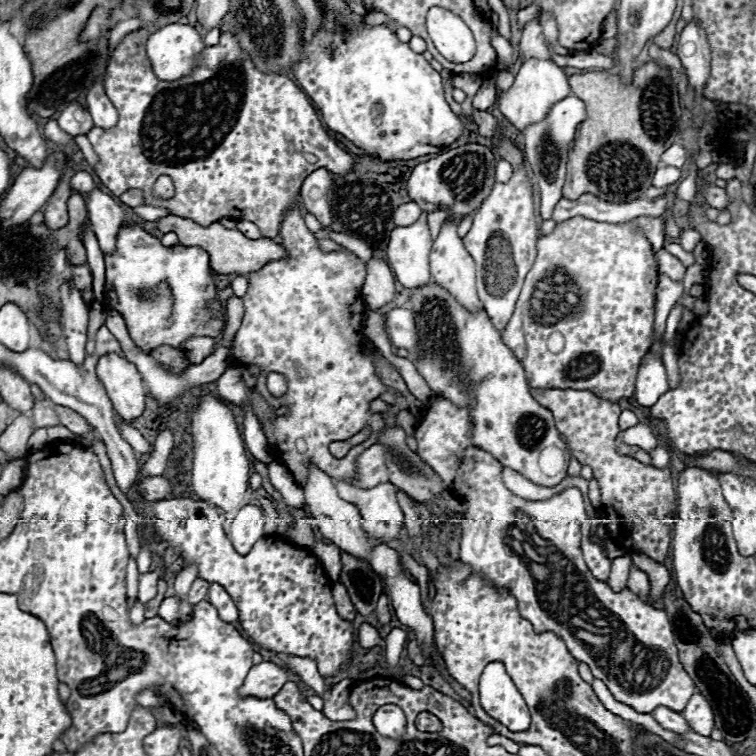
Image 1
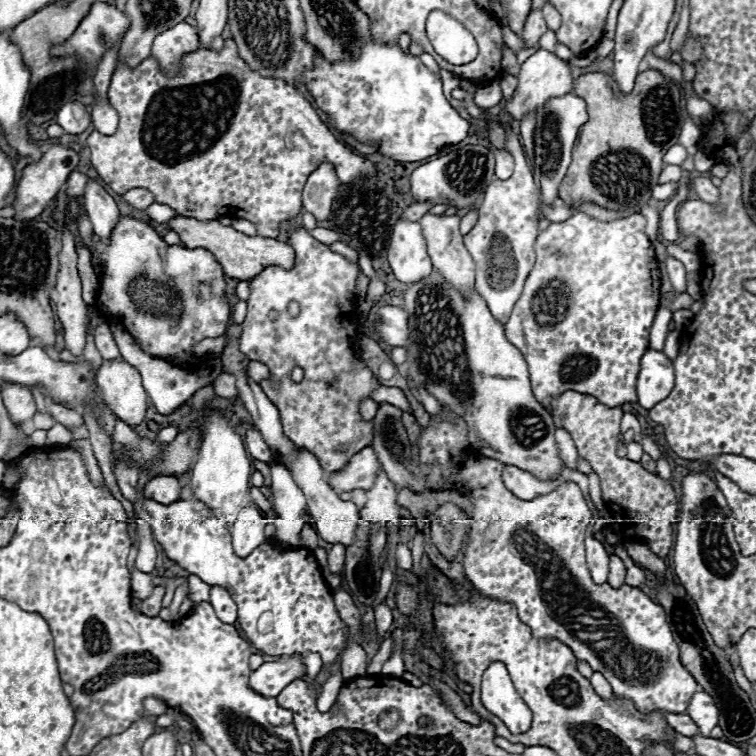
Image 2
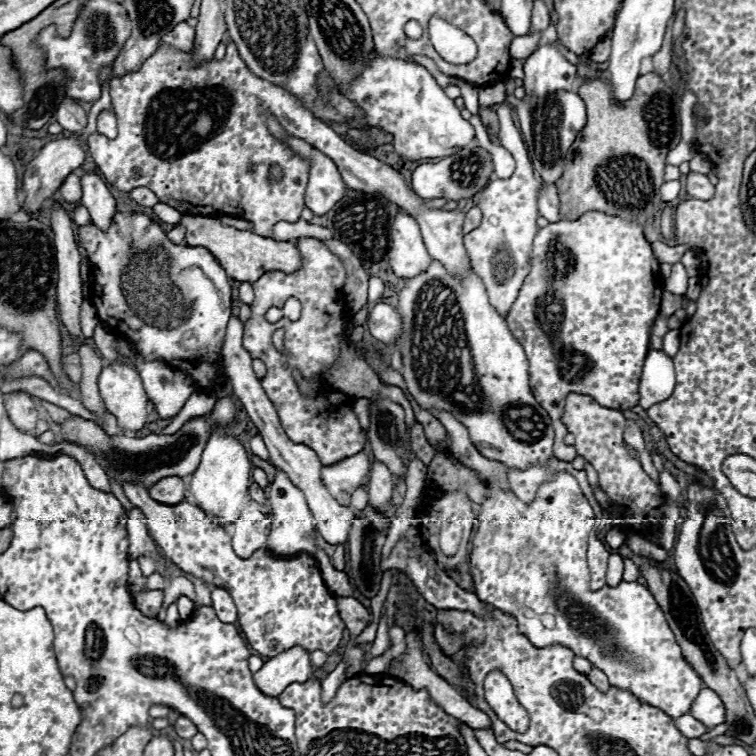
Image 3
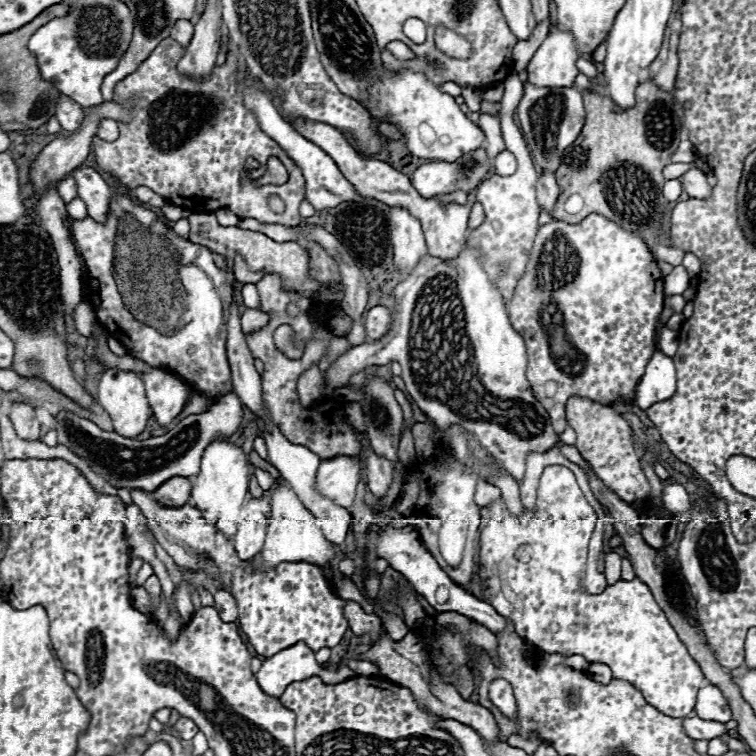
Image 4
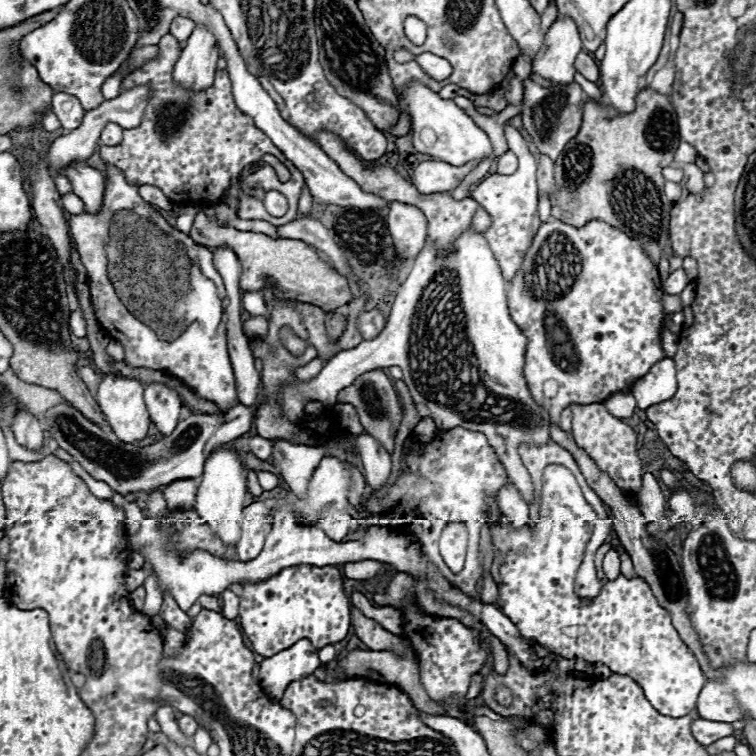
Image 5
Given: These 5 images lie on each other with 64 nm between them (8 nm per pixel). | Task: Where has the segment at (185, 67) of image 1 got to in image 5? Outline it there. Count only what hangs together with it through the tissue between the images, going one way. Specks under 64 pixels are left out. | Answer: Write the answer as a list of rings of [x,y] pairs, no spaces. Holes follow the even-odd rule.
[[[178,16],[178,18],[174,18],[172,20],[172,26],[170,26],[170,34],[178,40],[178,42],[184,42],[190,34],[192,34],[192,30],[194,30],[194,22],[190,20],[190,18],[184,18],[184,16]]]

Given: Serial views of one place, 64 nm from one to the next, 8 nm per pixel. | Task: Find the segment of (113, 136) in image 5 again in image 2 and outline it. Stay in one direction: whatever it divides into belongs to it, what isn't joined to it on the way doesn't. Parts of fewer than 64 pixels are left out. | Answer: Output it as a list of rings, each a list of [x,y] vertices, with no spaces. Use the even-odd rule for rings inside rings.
[[[94,104],[92,120],[94,120],[96,130],[106,136],[112,136],[118,128],[118,114],[116,110],[112,110],[110,104]]]

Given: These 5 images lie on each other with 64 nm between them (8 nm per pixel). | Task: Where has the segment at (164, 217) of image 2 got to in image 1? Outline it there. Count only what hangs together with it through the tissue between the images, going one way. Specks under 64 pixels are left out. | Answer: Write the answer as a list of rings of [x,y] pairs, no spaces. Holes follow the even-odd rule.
[[[140,206],[140,208],[134,208],[134,212],[144,218],[144,220],[160,220],[160,216],[168,216],[170,212],[166,208],[160,208],[160,206]]]

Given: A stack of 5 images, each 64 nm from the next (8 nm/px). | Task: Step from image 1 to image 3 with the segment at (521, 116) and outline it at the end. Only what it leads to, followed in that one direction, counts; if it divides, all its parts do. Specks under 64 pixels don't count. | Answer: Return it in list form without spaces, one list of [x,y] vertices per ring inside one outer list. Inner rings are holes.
[[[562,40],[540,46],[524,62],[524,90],[526,94],[548,94],[556,90],[572,90],[576,80],[576,66],[566,60],[560,50]]]

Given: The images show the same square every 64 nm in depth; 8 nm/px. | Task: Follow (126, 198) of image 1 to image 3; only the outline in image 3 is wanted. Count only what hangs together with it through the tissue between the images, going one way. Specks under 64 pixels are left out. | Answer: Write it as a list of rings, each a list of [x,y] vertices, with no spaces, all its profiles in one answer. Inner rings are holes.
[[[140,186],[140,188],[134,188],[132,192],[130,192],[130,198],[136,202],[136,204],[140,204],[140,206],[156,206],[160,200],[156,198],[156,194],[152,194],[152,190],[148,190],[148,188],[144,188],[144,186]]]

